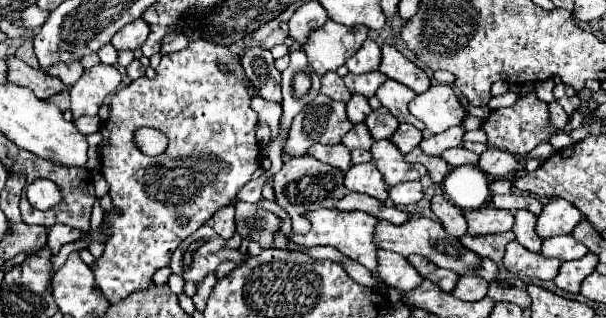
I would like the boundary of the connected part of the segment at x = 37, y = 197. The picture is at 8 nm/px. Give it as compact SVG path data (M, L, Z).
M35 179L31 185L27 185L27 199L35 209L47 211L63 203L63 193L57 187L57 183L49 179Z

